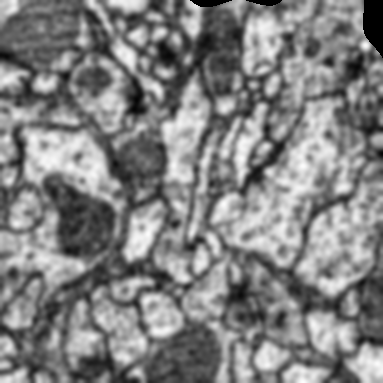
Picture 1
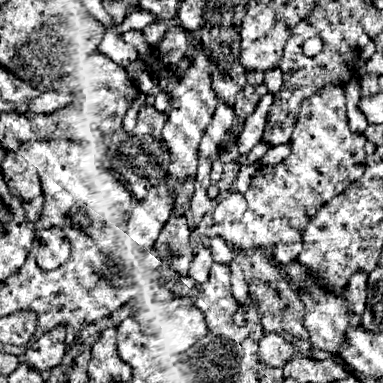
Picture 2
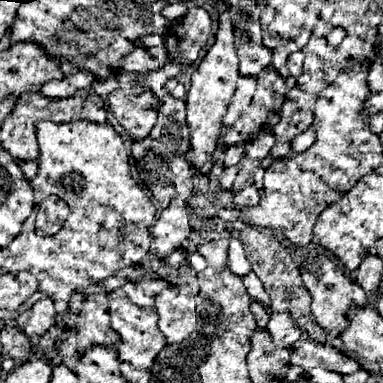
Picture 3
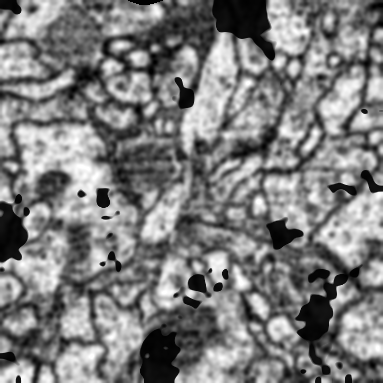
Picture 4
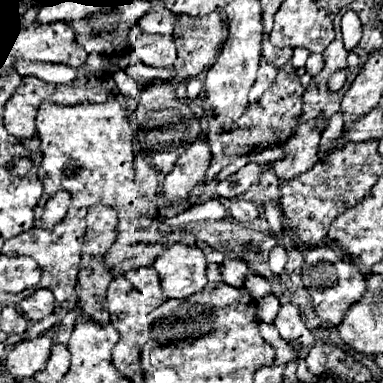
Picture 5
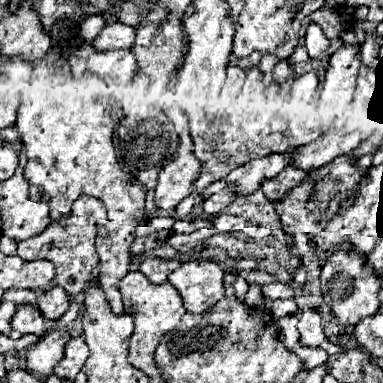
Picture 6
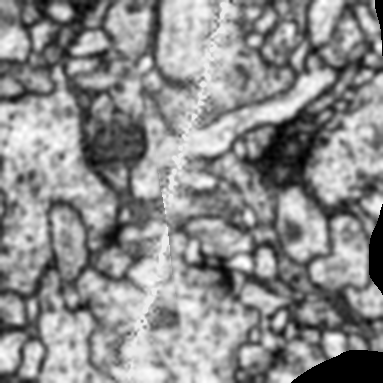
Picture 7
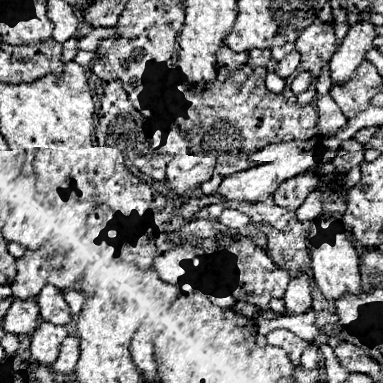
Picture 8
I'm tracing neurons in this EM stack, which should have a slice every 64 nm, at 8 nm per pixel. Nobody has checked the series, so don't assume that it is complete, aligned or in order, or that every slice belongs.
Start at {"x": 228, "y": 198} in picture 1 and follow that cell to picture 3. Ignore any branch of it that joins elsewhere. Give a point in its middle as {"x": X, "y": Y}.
{"x": 248, "y": 197}

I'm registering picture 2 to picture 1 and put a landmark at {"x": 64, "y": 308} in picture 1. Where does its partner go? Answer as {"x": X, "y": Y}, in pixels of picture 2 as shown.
{"x": 91, "y": 346}

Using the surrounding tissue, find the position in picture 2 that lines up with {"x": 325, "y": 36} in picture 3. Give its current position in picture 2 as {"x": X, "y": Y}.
{"x": 302, "y": 47}

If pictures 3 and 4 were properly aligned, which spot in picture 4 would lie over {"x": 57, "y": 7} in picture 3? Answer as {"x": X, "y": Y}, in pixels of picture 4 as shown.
{"x": 40, "y": 10}

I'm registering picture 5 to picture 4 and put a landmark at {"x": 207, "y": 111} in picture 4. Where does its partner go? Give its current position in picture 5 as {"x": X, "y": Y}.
{"x": 224, "y": 105}

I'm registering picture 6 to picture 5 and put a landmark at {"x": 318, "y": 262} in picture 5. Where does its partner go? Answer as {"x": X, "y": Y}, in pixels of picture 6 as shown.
{"x": 335, "y": 273}

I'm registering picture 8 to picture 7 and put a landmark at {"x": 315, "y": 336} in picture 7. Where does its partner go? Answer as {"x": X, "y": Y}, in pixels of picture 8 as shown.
{"x": 340, "y": 382}

